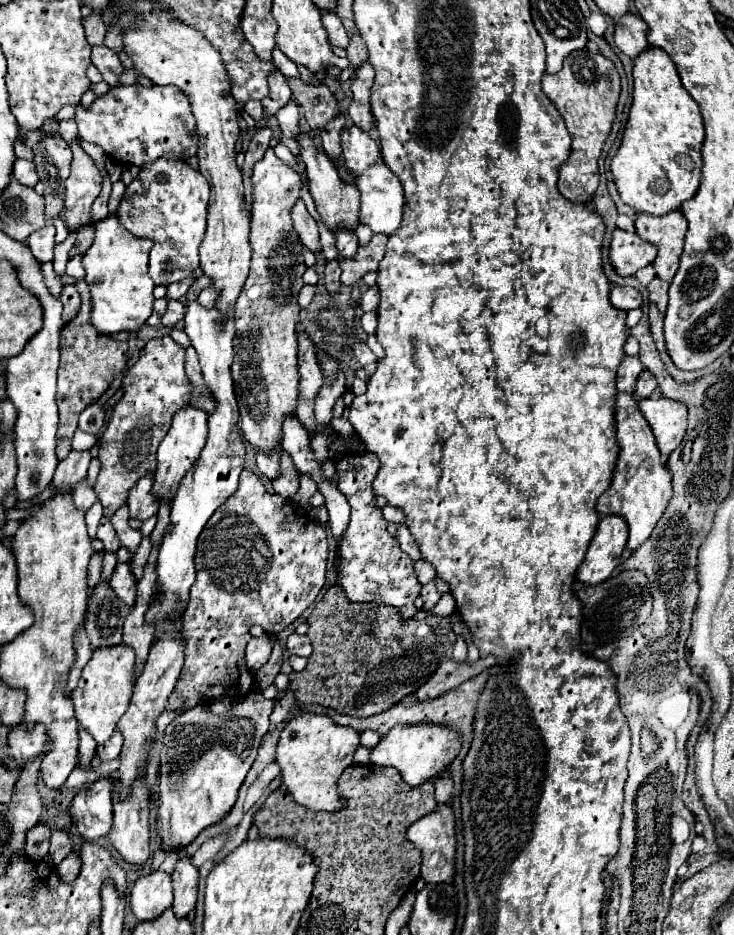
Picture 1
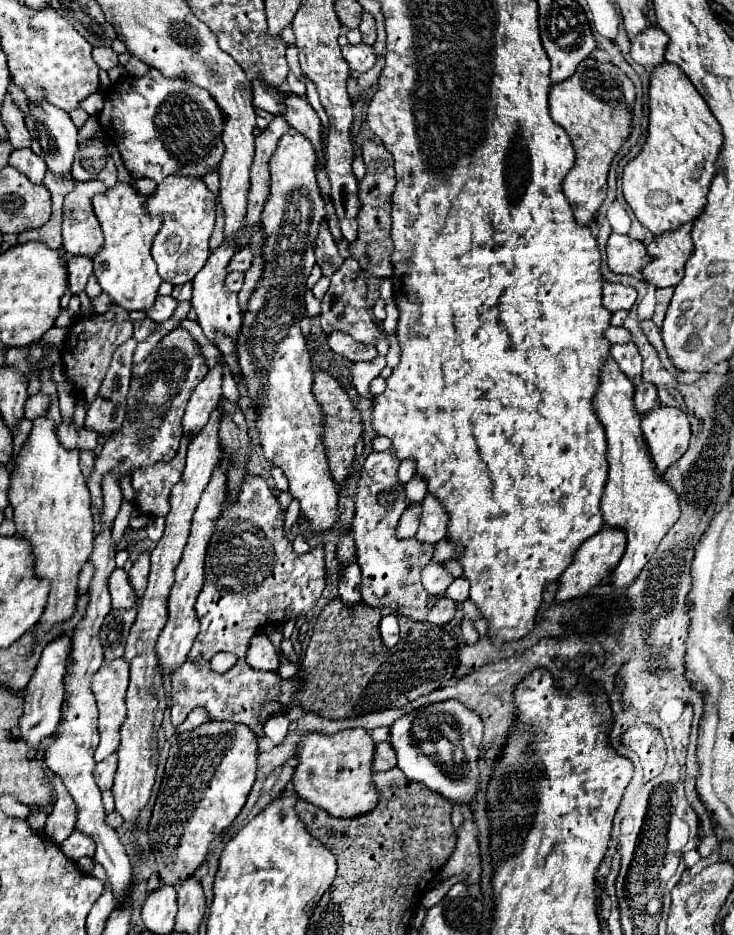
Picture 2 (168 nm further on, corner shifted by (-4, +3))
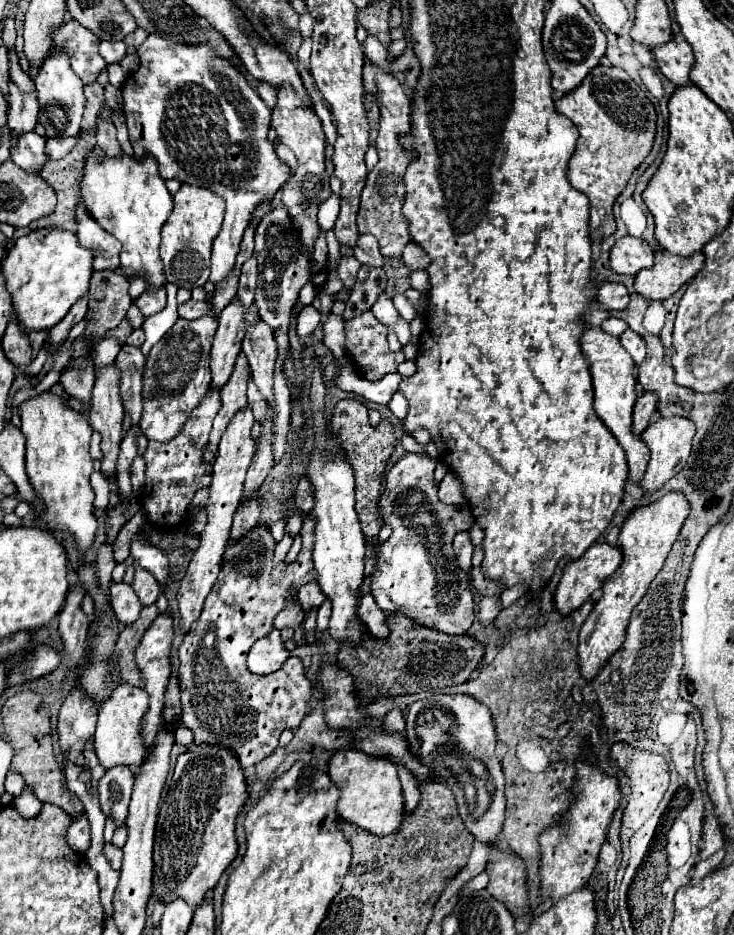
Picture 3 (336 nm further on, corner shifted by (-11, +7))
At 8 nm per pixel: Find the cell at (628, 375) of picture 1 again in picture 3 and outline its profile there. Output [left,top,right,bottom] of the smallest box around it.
[619,328,645,366]

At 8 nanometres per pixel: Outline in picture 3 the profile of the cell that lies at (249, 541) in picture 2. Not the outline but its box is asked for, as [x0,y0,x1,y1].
[179,522,317,768]

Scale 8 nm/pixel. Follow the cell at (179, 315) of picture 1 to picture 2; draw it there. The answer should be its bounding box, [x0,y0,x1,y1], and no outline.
[148,296,176,322]

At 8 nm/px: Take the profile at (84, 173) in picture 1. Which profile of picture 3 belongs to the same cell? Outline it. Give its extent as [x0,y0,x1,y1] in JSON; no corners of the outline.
[75,202,121,270]

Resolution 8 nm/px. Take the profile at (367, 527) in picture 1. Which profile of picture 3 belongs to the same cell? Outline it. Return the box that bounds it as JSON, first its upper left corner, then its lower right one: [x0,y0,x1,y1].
[371,452,473,634]

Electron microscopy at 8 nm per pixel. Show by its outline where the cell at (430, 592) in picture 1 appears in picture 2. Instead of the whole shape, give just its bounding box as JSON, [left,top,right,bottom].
[422,560,454,594]

